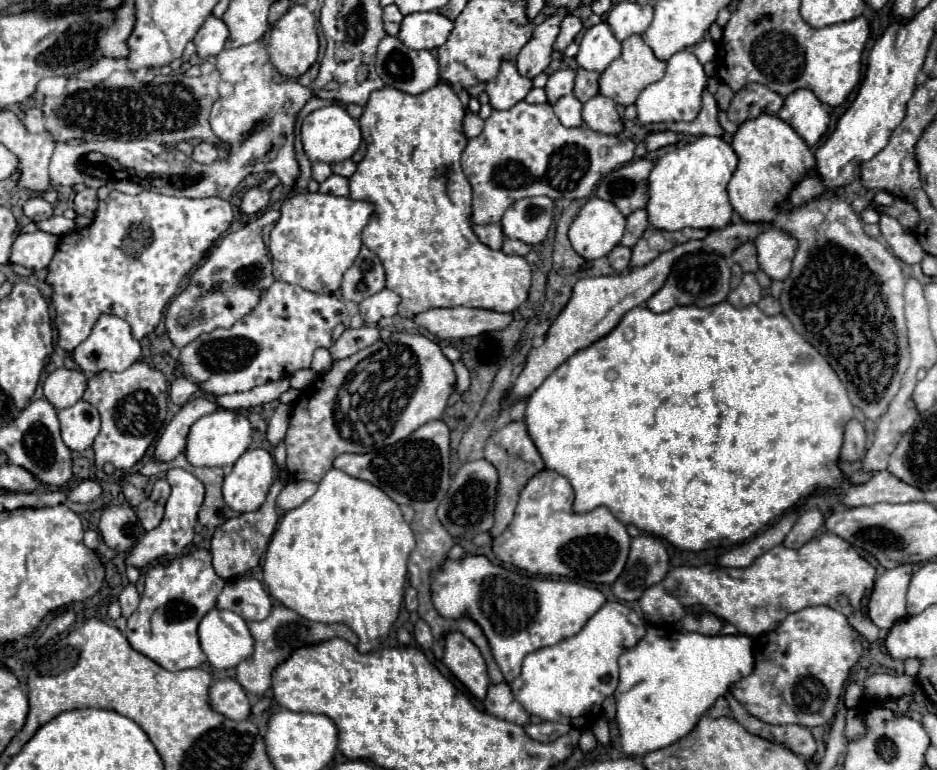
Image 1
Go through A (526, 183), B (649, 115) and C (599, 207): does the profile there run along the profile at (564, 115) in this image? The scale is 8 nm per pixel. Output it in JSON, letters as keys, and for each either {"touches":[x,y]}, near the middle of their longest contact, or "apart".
{"A":{"touches":[559,119]},"B":"apart","C":"apart"}

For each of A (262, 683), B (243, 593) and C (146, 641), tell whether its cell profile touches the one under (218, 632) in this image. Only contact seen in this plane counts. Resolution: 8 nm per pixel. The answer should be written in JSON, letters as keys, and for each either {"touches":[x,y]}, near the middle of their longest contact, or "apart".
{"A":{"touches":[253,646]},"B":{"touches":[233,612]},"C":{"touches":[199,637]}}

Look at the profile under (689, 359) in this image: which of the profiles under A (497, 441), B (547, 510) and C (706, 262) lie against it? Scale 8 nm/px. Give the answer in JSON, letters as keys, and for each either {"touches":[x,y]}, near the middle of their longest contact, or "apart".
{"A":{"touches":[533,443]},"B":{"touches":[574,498]},"C":{"touches":[684,305]}}

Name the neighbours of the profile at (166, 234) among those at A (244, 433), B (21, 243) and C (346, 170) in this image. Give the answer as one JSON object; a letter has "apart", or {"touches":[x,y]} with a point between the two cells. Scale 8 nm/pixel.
{"A":"apart","B":{"touches":[54,254]},"C":"apart"}

